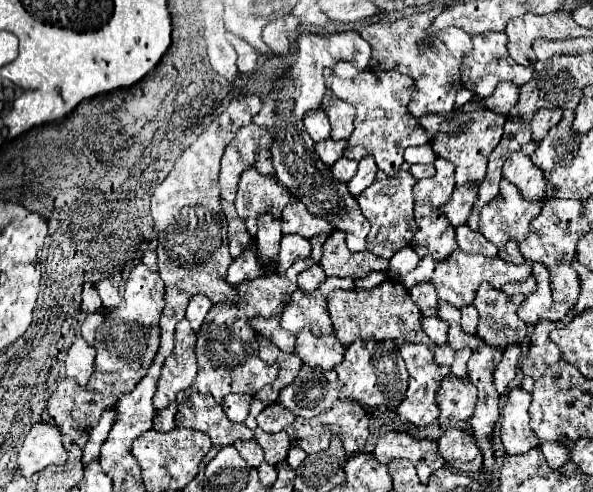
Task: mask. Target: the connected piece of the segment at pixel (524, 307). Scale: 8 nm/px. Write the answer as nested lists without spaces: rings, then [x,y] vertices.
[[[535,262],[531,276],[535,276],[535,280],[537,280],[537,290],[533,294],[529,294],[525,298],[525,302],[521,304],[519,318],[527,324],[535,324],[539,320],[557,322],[557,320],[565,318],[575,304],[563,304],[563,302],[557,304],[551,298],[551,282],[547,276],[547,268],[543,264]]]

